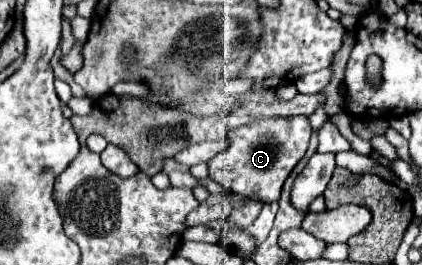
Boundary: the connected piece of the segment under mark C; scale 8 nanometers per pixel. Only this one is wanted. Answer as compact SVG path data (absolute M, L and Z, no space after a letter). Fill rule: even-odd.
M304 115L264 119L254 121L252 125L238 127L228 133L230 147L226 151L220 151L208 161L210 177L224 189L254 197L262 203L278 201L286 177L308 149L308 139L310 139L310 121Z

